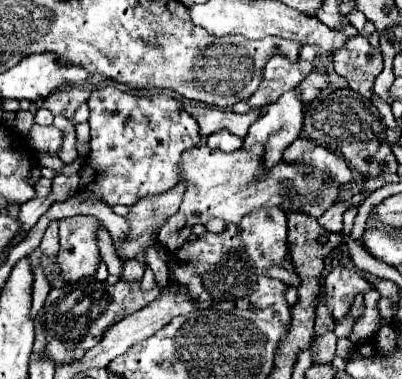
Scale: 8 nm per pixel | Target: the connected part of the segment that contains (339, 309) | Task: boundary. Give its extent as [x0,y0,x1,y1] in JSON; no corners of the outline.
[324,257,372,319]

